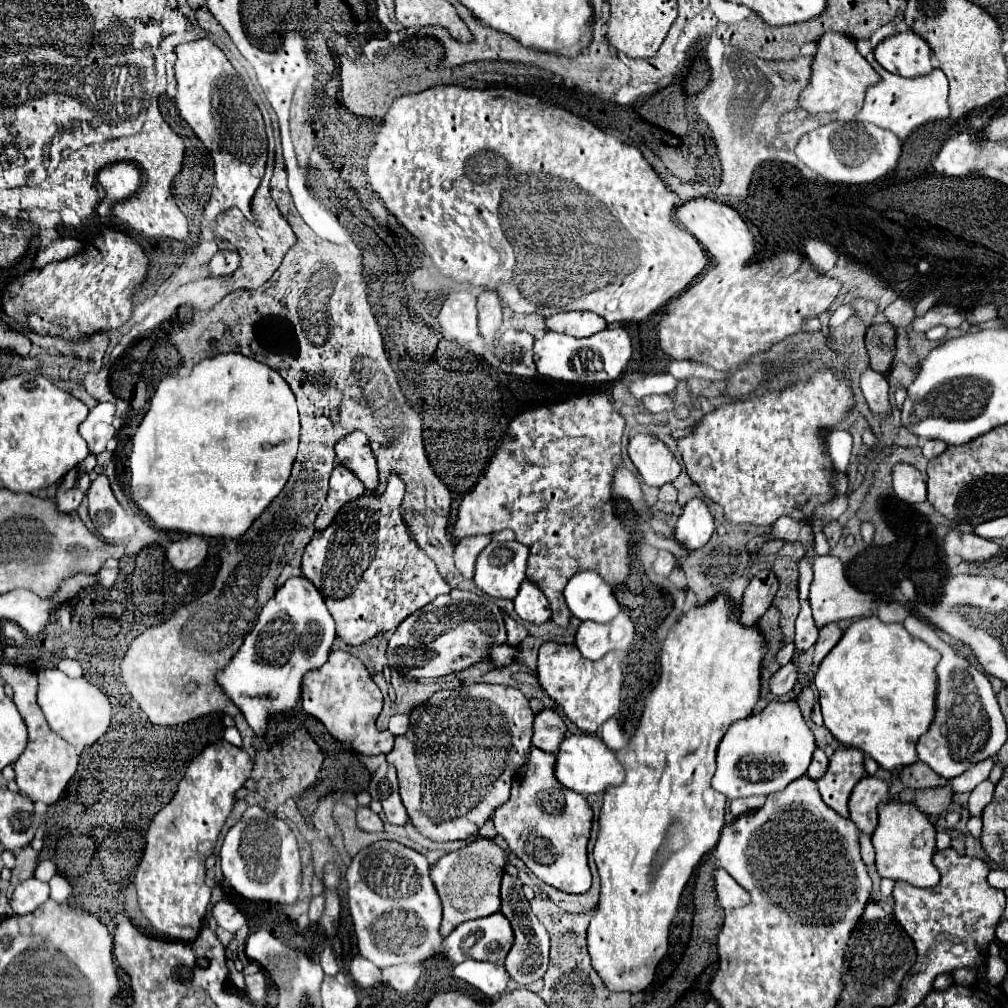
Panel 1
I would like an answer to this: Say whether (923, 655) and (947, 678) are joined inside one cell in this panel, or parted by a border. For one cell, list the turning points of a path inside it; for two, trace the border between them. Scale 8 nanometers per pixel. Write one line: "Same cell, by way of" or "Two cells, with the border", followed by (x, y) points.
Two cells, with the border (903, 624), (912, 636), (924, 640), (932, 648), (941, 652), (940, 663), (936, 666), (936, 717), (933, 719), (929, 730)

